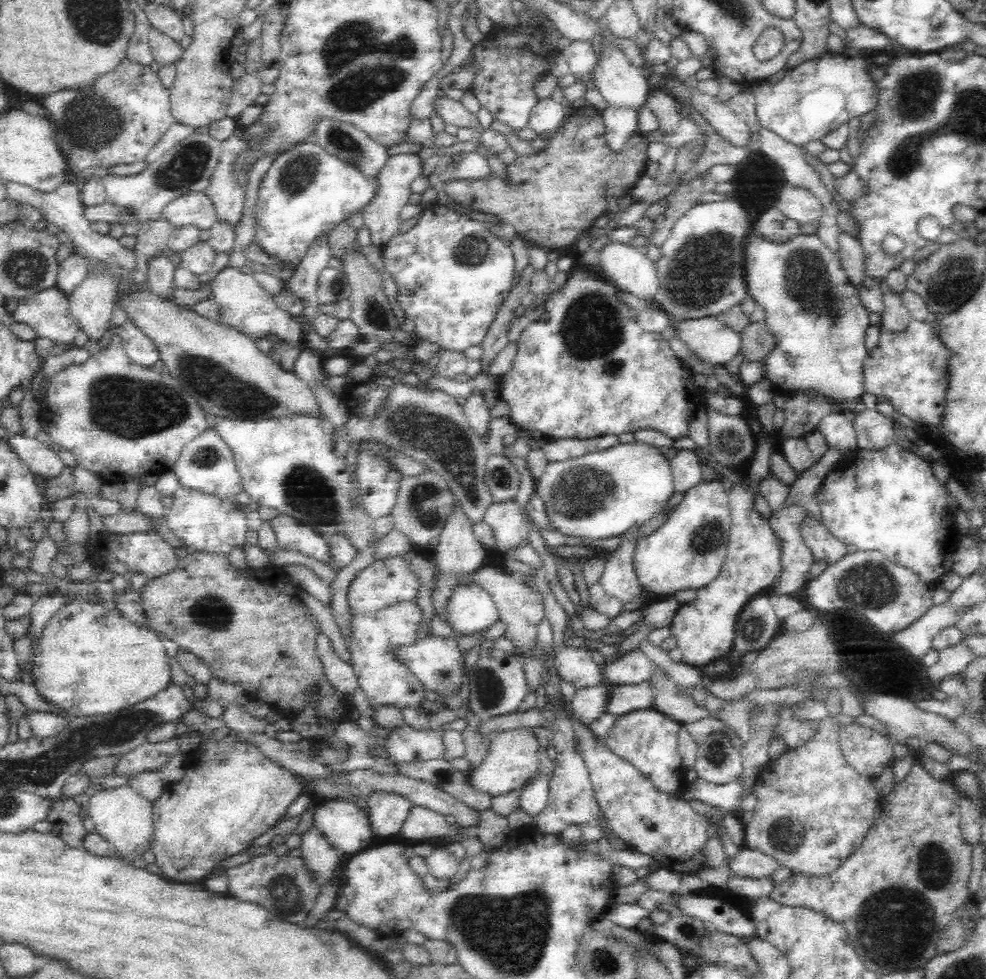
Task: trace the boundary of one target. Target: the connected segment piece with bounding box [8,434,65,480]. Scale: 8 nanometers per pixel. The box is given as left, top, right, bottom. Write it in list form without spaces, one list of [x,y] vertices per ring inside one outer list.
[[[20,434],[9,437],[8,444],[29,467],[34,476],[47,480],[58,478],[65,468],[58,454],[43,442],[36,439],[23,438]]]

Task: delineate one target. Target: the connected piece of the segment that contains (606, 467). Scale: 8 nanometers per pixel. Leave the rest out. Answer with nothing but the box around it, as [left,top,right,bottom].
[532,441,674,539]

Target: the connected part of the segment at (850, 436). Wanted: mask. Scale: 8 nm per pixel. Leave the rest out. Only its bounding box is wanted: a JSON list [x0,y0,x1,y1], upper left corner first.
[817,413,858,453]

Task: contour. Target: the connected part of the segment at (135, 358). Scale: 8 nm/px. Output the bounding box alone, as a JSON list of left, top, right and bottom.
[97,317,160,367]

